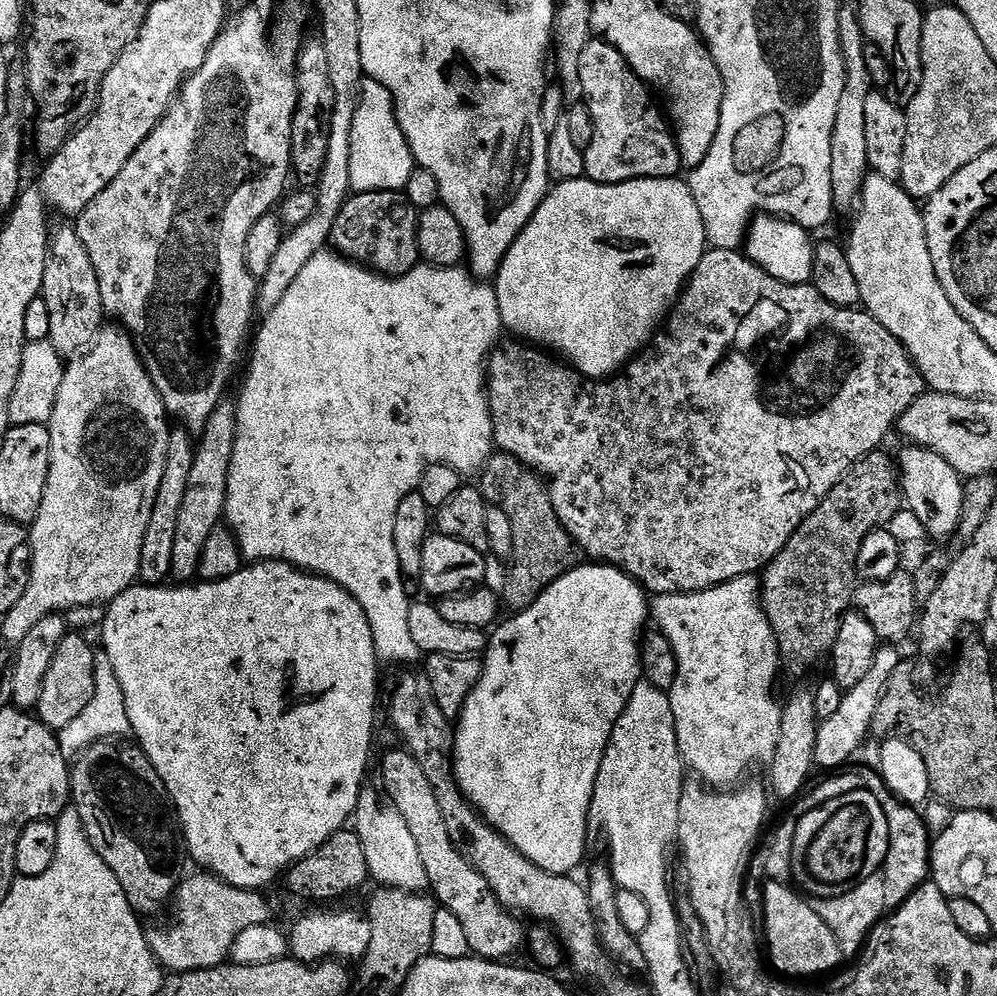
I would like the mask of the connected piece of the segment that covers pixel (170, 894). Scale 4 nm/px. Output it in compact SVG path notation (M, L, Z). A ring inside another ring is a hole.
M127 739L99 740L75 757L70 771L74 807L82 818L82 826L94 850L98 850L106 866L114 870L118 882L122 882L122 890L126 890L126 898L132 909L141 917L147 918L162 911L167 904L169 907L173 903L176 889L186 876L184 828L180 824L180 815L176 812L174 802L162 778L158 778L158 770L154 770L150 758L146 758L139 744Z

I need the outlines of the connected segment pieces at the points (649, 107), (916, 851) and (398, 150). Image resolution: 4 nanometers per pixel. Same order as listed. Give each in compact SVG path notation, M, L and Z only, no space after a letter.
M592 38L582 50L580 72L584 91L582 100L590 110L590 118L594 118L594 142L590 142L590 146L584 151L585 177L596 184L621 184L631 180L675 177L681 171L676 137L665 113L652 105L654 96L648 85L638 78L638 74L634 74L626 58L622 58L614 45Z
M877 791L876 797L886 814L890 830L888 853L883 868L879 868L874 875L849 892L843 892L841 896L829 900L817 899L814 904L816 912L830 926L848 958L859 957L868 943L872 929L895 912L930 876L930 833L924 825L923 815L913 805L901 801L892 791Z
M365 79L364 89L354 114L350 130L350 182L352 192L399 192L410 182L410 174L418 167L402 134L402 126L396 121L396 107L390 90L377 80Z

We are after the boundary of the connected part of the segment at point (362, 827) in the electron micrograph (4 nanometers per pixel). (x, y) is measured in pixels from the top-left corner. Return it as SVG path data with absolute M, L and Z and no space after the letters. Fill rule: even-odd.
M371 786L365 787L360 793L354 813L354 830L362 842L362 850L366 850L369 877L385 888L427 893L426 869L422 867L422 858L418 858L418 842L414 842L410 826L406 826L406 820L402 814L398 814L395 806L388 803L377 789L376 792Z

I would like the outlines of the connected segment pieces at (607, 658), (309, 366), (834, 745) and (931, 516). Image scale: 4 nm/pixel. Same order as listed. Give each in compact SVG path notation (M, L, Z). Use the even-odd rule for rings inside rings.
M599 562L582 564L573 566L562 578L555 580L540 595L538 602L534 602L534 606L530 606L524 612L515 613L511 617L513 620L506 621L504 625L501 623L491 633L488 647L482 656L484 669L470 698L466 698L464 708L455 721L452 742L452 768L456 771L456 781L464 791L464 797L476 807L476 811L484 817L486 823L494 826L498 834L502 834L526 858L530 858L534 866L555 876L575 873L575 868L584 860L584 851L588 848L588 836L590 837L588 811L594 794L594 782L598 778L598 766L602 766L602 758L610 742L610 734L618 718L622 718L622 710L626 710L626 702L630 702L630 694L634 694L634 686L641 683L642 644L639 639L636 641L636 635L640 631L641 633L645 631L644 623L649 623L650 620L650 596L637 580L627 576L621 568L614 568L610 564Z
M325 250L314 254L314 258L306 262L302 274L294 278L294 286L286 290L286 298L282 298L282 302L278 302L278 306L274 306L274 310L267 313L263 320L264 325L261 328L259 325L250 348L248 377L244 380L244 389L240 392L240 400L235 401L236 441L234 454L230 458L230 482L226 486L224 507L227 527L236 535L245 561L281 560L304 572L311 572L313 576L324 576L345 588L358 602L358 606L362 606L374 634L376 655L385 665L419 665L422 653L410 634L409 585L400 574L398 550L394 550L394 518L398 514L398 506L402 506L402 498L419 489L422 474L426 474L430 466L441 464L450 466L461 474L476 474L483 469L488 457L493 455L486 365L492 349L497 347L501 339L500 332L502 333L495 287L491 283L477 280L471 271L460 266L417 266L404 276L382 276L367 267L345 260L335 251Z
M896 646L881 647L874 658L874 666L870 666L866 678L862 678L862 682L858 682L858 686L845 691L842 706L838 706L837 712L831 718L819 721L816 729L816 741L814 742L814 754L816 755L816 763L821 769L823 767L836 768L832 770L843 769L847 765L844 763L863 746L864 739L870 736L874 710L878 710L878 702L881 692L884 691L884 683L888 681L890 674L894 674L894 670L902 662L900 650Z
M904 446L898 456L898 471L903 499L907 511L916 515L925 533L936 540L952 540L956 535L956 527L960 525L962 502L964 501L964 480L938 454L928 448Z

